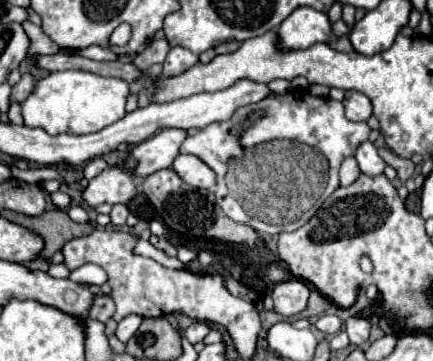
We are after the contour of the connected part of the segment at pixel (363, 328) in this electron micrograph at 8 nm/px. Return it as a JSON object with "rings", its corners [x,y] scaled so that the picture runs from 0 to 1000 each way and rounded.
{"rings":[[[806,878],[797,895],[797,922],[806,928],[806,945],[815,956],[834,956],[838,945],[848,945],[852,934],[852,911],[857,911],[857,895],[838,878]]]}

